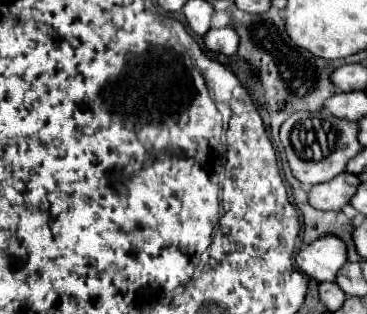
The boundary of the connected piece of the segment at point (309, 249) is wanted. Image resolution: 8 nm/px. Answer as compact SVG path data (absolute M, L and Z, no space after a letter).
M335 234L321 236L315 242L301 246L295 262L317 282L335 282L339 268L347 264L347 244Z

